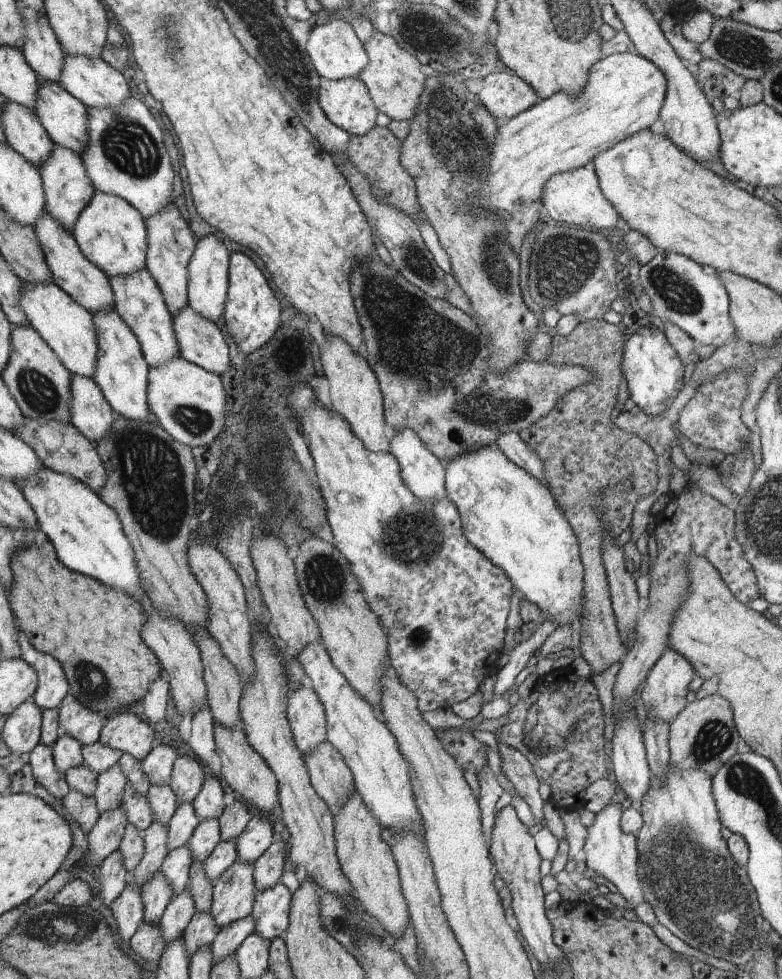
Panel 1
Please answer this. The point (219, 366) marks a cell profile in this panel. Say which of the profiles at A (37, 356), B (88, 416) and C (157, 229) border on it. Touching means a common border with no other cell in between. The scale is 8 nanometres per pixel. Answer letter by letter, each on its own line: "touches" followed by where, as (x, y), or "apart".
A: apart
B: apart
C: touches (180, 309)

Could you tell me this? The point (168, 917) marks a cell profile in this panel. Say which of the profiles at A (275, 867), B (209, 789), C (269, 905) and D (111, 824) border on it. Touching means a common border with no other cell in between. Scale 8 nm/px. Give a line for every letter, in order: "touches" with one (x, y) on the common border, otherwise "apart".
A: apart
B: apart
C: apart
D: apart

